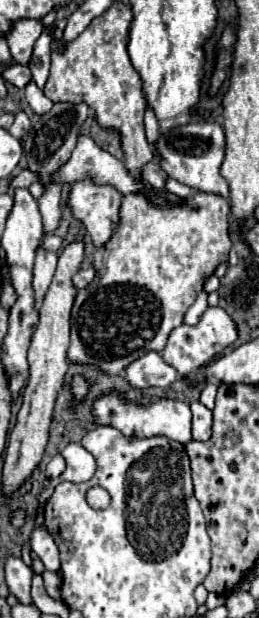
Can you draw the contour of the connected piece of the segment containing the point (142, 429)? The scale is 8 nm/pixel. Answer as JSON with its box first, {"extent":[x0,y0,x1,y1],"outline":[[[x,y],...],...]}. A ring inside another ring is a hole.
{"extent":[94,395,192,445],"outline":[[[106,395],[96,401],[94,415],[100,425],[112,425],[118,431],[122,431],[128,437],[152,437],[152,435],[164,435],[172,441],[178,441],[182,445],[192,441],[192,413],[186,403],[160,399],[148,407],[140,407],[128,401],[120,401],[116,395]]]}

